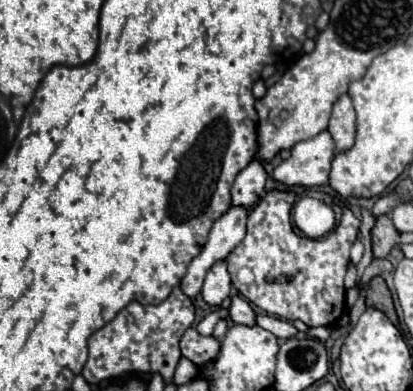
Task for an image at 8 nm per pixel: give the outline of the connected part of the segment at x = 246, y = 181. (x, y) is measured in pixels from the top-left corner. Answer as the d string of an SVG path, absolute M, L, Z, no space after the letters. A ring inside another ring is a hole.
M251 162L243 172L239 172L231 186L231 206L251 210L253 204L257 204L261 198L265 180L267 180L265 168L259 162Z

